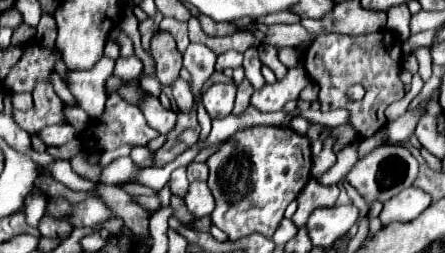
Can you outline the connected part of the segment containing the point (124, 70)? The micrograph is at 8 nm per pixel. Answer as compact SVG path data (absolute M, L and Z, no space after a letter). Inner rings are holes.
M133 55L133 57L119 57L113 73L115 73L117 77L121 77L121 79L123 79L123 77L125 77L125 79L139 79L141 71L143 71L143 63L141 63L141 59L137 59L137 57Z

